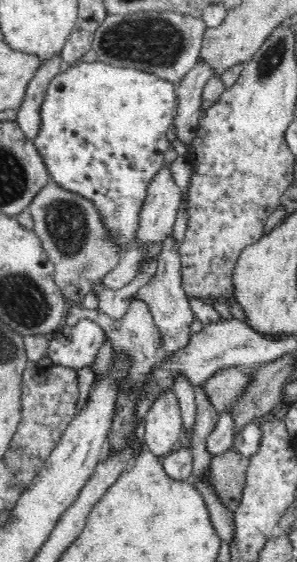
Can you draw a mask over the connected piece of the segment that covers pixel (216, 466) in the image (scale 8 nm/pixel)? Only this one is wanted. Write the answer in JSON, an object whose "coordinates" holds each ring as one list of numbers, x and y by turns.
{"coordinates":[[231,448,214,456,206,472,208,482,219,501,233,512,239,508,243,498,242,490,249,461,249,457,243,456,236,448]]}

